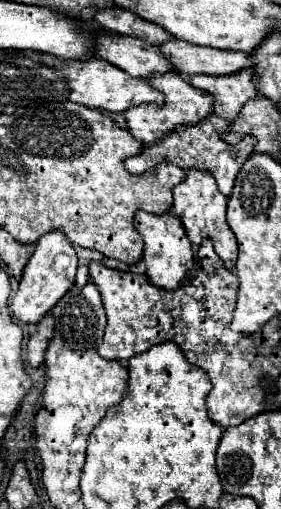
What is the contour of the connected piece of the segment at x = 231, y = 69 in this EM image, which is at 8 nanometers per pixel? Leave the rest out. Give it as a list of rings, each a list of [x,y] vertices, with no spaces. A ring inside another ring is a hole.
[[[168,41],[160,47],[162,53],[176,65],[180,75],[188,79],[190,75],[234,75],[242,69],[252,69],[254,59],[242,51],[222,51],[214,47],[200,47],[184,41]]]

